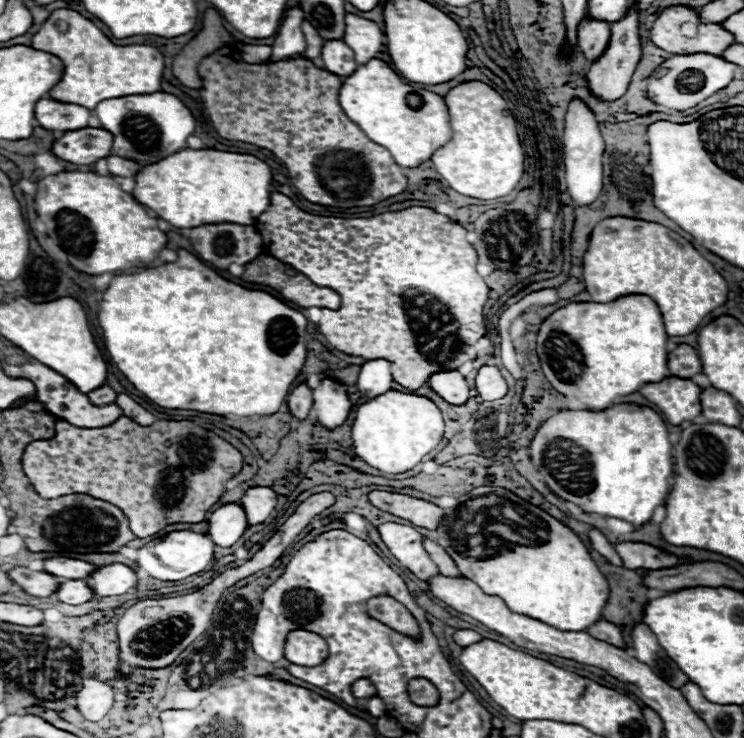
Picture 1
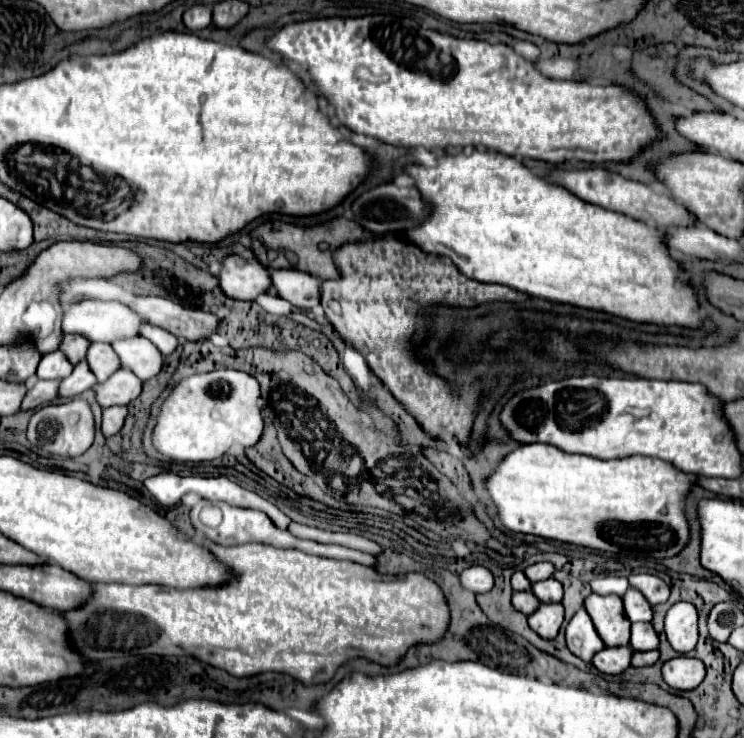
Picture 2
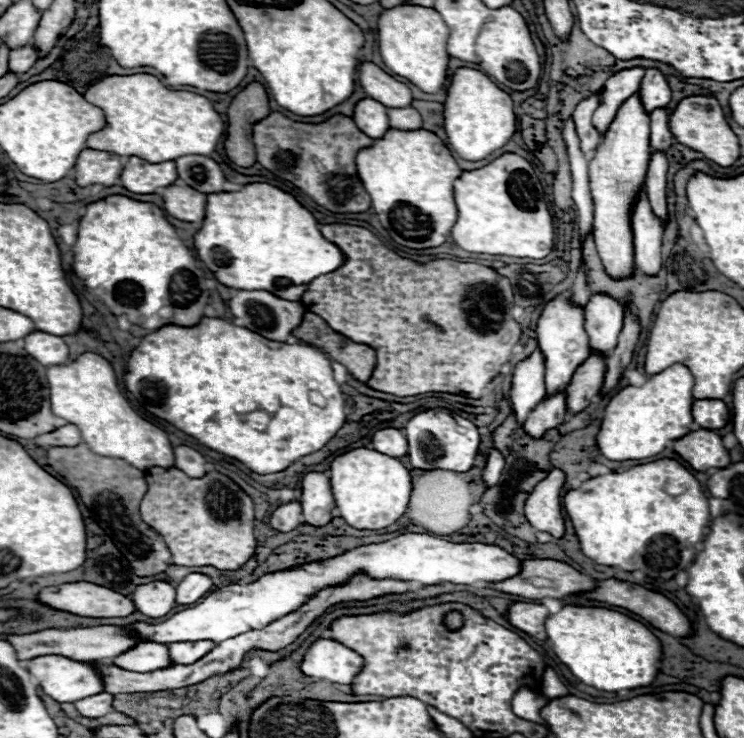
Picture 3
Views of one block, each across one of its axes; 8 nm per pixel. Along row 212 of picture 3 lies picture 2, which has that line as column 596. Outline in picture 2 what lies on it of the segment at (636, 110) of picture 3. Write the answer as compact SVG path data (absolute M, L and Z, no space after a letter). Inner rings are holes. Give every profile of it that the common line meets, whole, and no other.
M590 594L584 602L596 632L606 646L628 646L630 642L630 620L624 614L620 596L598 596Z

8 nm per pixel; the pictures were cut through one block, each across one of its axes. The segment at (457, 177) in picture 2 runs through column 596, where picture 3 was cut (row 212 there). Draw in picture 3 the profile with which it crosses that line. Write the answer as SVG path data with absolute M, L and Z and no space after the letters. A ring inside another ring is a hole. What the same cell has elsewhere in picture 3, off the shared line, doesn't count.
M260 182L246 184L240 192L210 194L194 246L220 284L236 290L268 290L292 302L302 298L308 282L344 264L344 254L322 238L312 212L292 194Z

